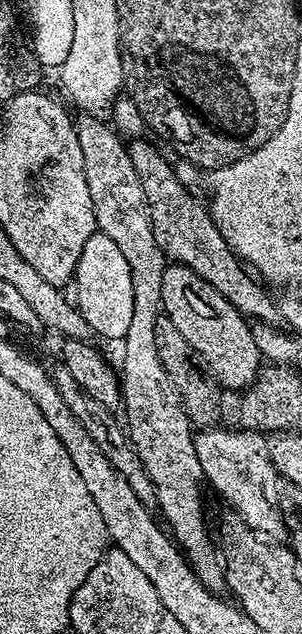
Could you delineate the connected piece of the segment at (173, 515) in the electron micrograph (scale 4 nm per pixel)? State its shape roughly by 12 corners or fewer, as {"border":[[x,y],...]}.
{"border":[[111,124],[76,125],[96,228],[130,263],[126,432],[175,544],[208,589],[194,426],[158,359],[166,258]]}

